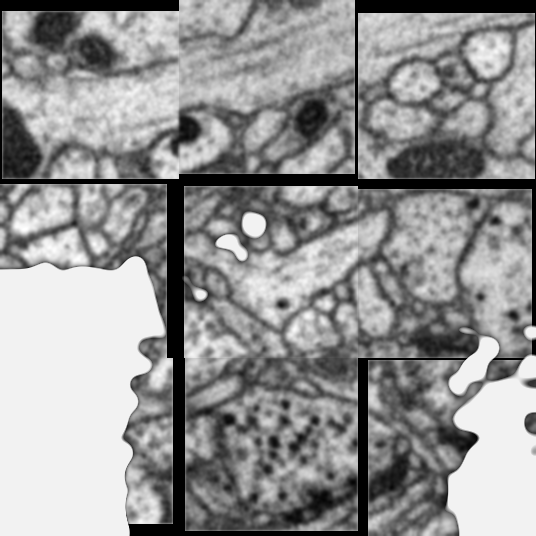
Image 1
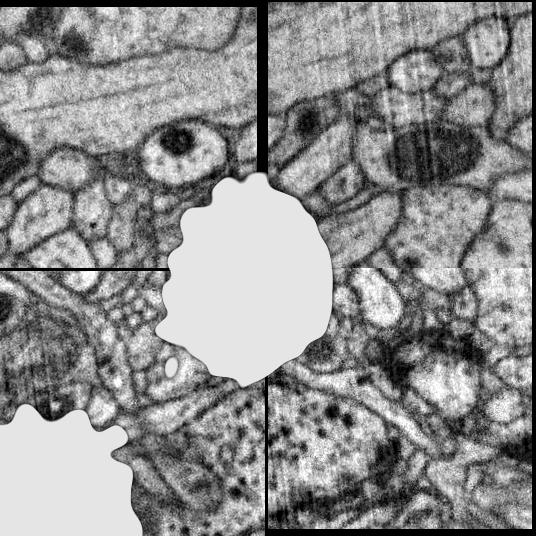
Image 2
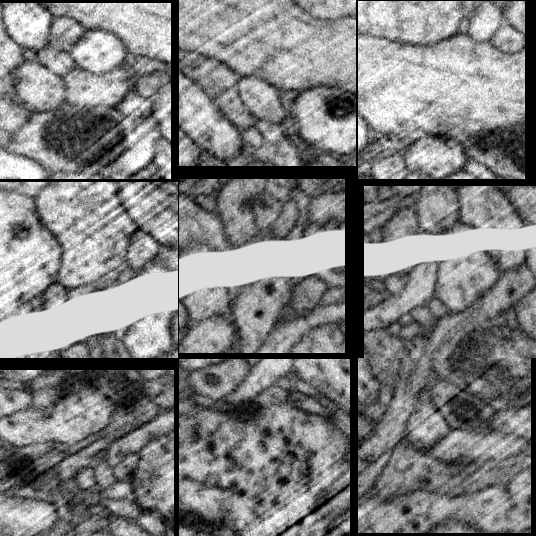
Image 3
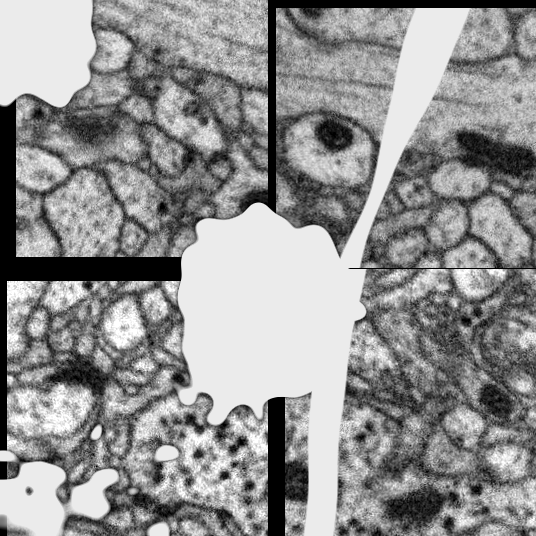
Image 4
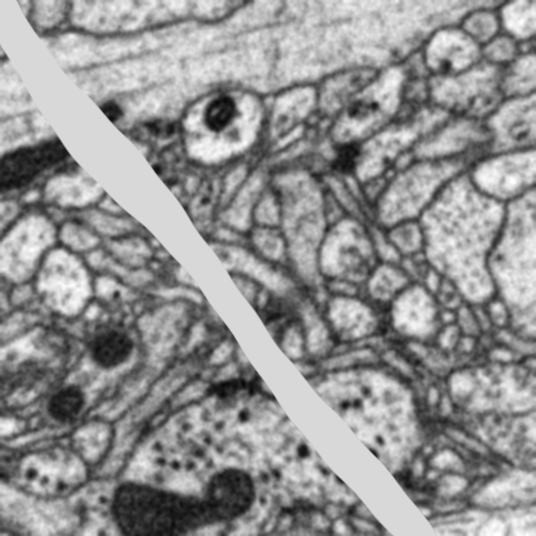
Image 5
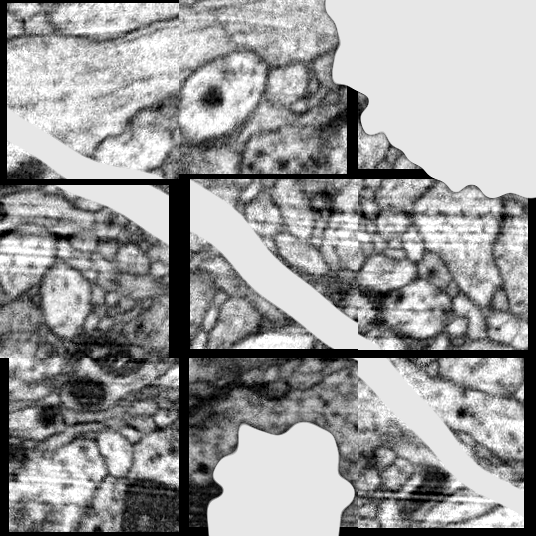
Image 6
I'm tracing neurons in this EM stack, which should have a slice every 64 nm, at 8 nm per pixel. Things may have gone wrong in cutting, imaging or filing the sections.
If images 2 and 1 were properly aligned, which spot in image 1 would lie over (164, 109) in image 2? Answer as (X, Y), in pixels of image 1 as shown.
(177, 114)

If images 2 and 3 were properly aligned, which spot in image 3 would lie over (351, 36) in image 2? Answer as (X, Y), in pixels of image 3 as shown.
(166, 13)

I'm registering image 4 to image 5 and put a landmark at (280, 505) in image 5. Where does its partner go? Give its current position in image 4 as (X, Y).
(234, 505)

